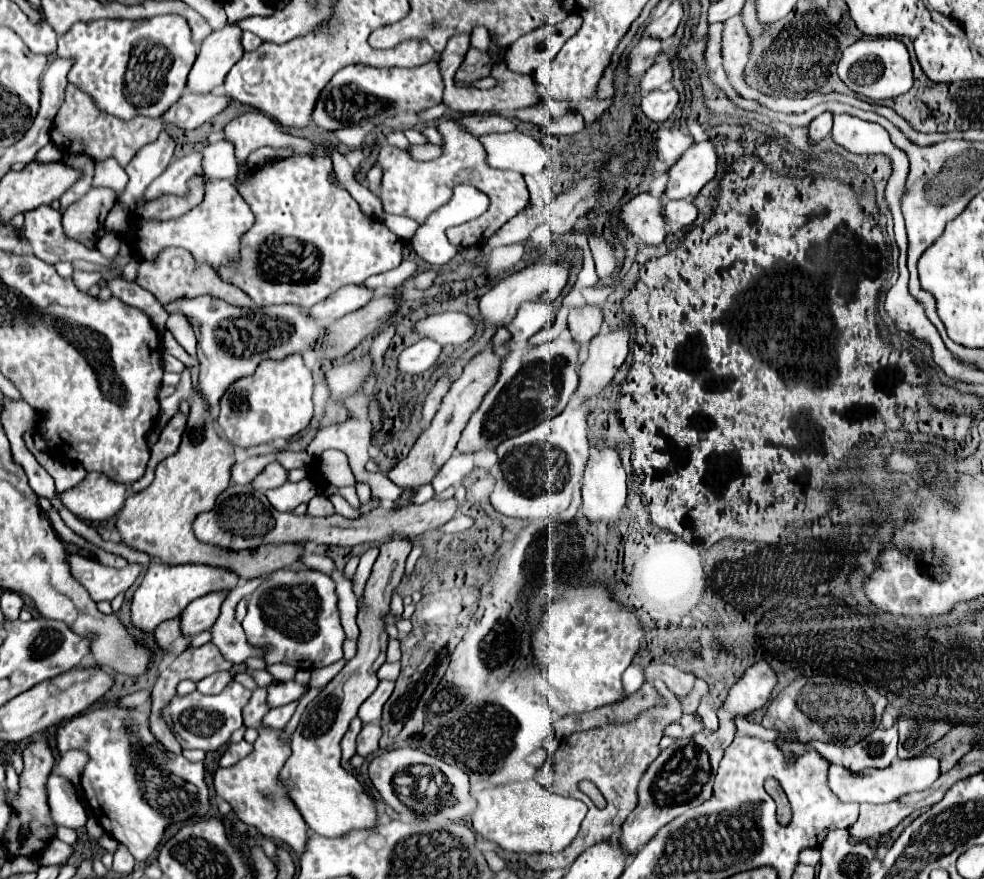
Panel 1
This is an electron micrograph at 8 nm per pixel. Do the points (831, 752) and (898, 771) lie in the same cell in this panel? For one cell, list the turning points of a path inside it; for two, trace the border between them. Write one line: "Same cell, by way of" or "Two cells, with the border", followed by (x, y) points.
Two cells, with the border (832, 765), (841, 765), (848, 768), (851, 772), (859, 773), (861, 770), (869, 768), (886, 768), (898, 759)

